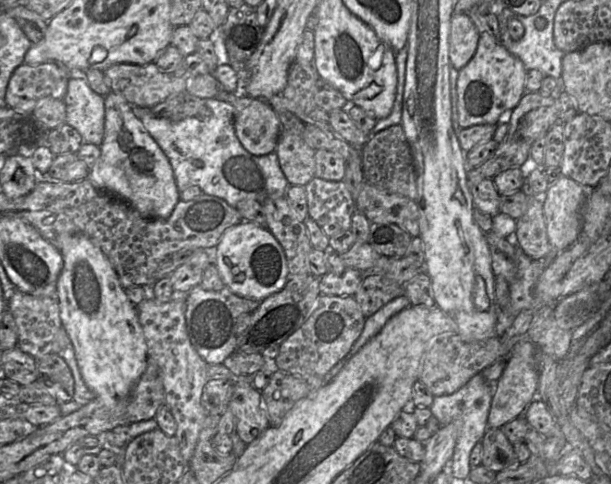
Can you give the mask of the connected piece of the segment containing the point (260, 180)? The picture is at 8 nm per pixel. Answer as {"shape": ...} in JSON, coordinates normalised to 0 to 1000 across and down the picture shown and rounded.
{"shape":[[[350,202],[336,205],[334,215],[345,229],[342,246],[327,248],[318,240],[295,250],[255,242],[245,223],[216,219],[223,242],[275,326],[291,395],[322,384],[331,399],[362,409],[383,430],[401,411],[429,419],[439,409],[466,405],[476,382],[460,351],[450,312],[430,322],[412,320],[386,281],[381,219]]]}

